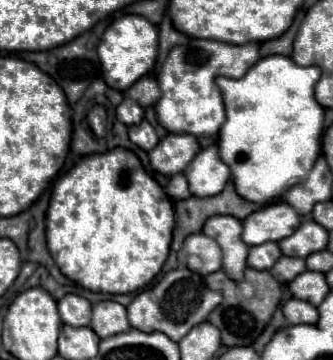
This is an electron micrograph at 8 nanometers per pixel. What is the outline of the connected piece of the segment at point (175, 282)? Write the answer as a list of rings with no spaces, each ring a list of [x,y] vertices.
[[[177,268],[165,274],[155,288],[143,290],[135,296],[135,300],[127,306],[129,324],[141,332],[163,332],[173,342],[179,342],[193,326],[207,320],[207,316],[223,302],[223,294],[207,288],[205,280],[191,272],[189,268]]]

